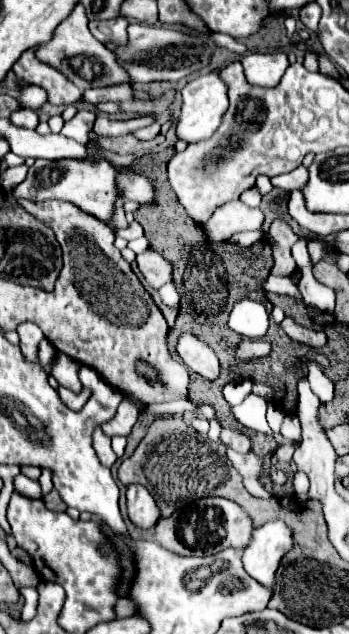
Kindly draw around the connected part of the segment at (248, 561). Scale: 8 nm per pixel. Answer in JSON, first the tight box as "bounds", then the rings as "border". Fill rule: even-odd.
{"bounds":[242,520,294,586],"border":[[[272,520],[254,528],[252,542],[242,554],[244,570],[264,586],[274,586],[274,576],[280,560],[292,550],[294,534],[282,520]]]}

